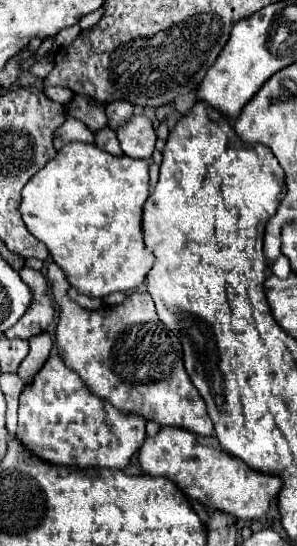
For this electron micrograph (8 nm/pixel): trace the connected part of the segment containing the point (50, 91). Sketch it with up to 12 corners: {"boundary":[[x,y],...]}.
{"boundary":[[44,86],[44,94],[62,106],[76,98],[74,90]]}

